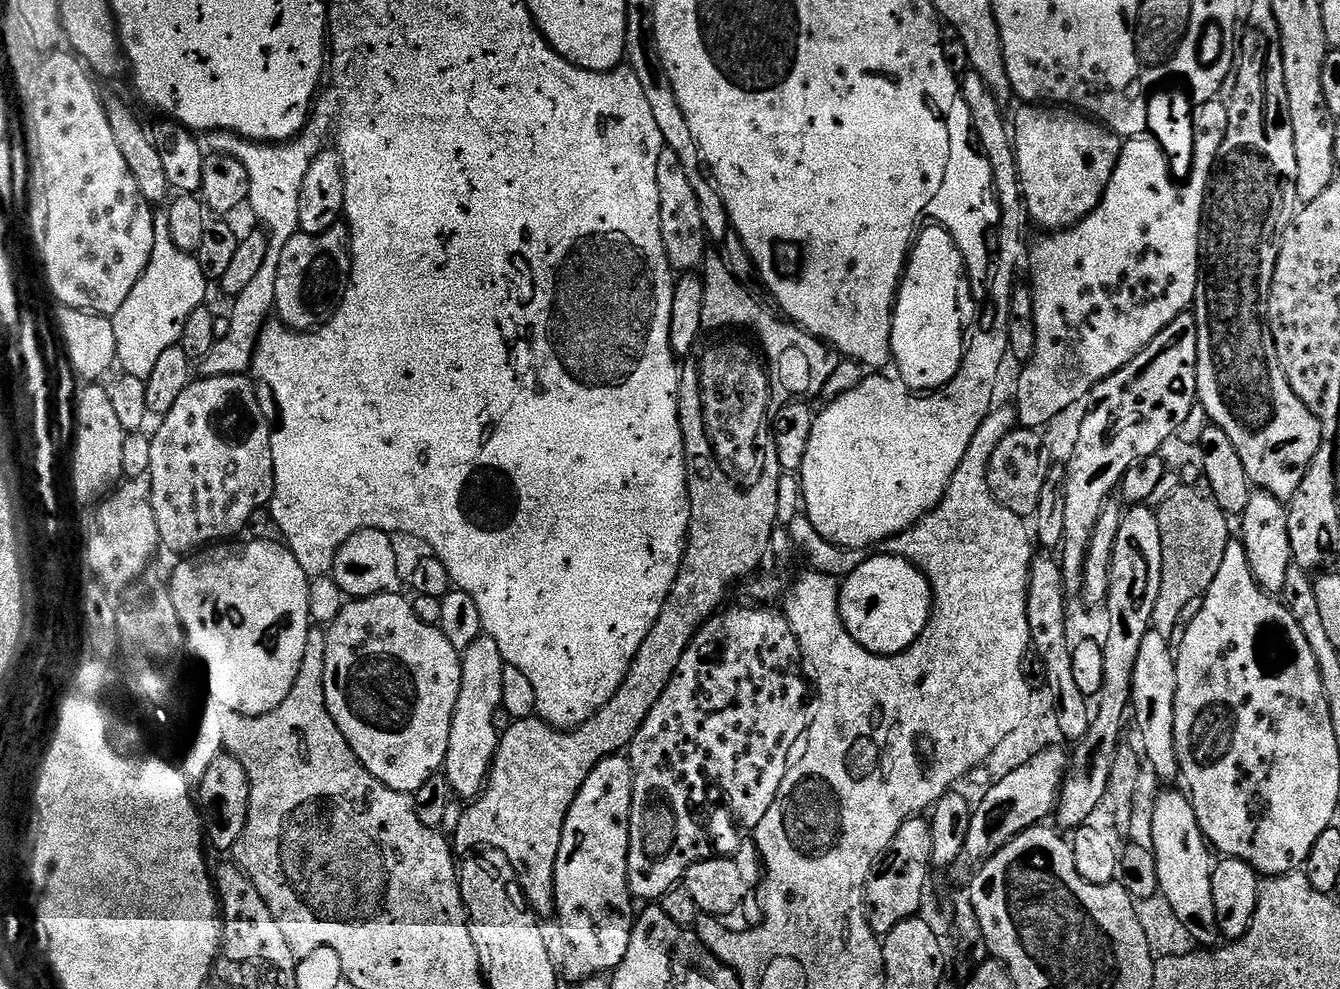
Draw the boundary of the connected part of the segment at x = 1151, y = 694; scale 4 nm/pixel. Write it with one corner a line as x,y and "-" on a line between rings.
1149,631
1142,638
1142,646
1138,650
1138,662
1134,662
1134,678
1132,679
1132,699
1130,701
1131,719
1136,719
1136,728
1140,731
1140,744
1144,747
1143,759
1164,780
1177,779
1180,776
1180,763
1174,742
1174,702
1176,701
1176,657
1169,637

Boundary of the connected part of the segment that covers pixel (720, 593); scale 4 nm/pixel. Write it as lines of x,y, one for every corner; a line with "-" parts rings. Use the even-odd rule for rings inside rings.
695,363
680,368
680,389
678,390
678,422
682,430
684,443
684,461
686,462
686,482
690,498
690,522
688,523
688,542
684,545
684,557
676,575
674,586
638,654
632,659
630,670
622,682
622,686
579,728
568,731
552,728
539,718
531,720
512,720
509,728
503,729
496,745
496,756
492,760
492,769
488,772
488,782
484,791
475,797
474,802
464,812
464,817
454,824
454,848
457,853
471,854
485,846
502,850
506,858
510,858
510,866
514,866
518,886
524,891
528,905
537,917
551,917
556,910
556,863
558,862
558,846
562,842
562,830
568,808
574,802
578,790
590,778
590,774
607,756
623,753
632,743
632,739
642,730
646,718
650,718
650,710
658,706
658,698
670,686
670,678
674,678
674,670
678,670
678,662
682,662
682,654
690,646
700,628
708,620
721,611
720,603
728,592
731,584
747,578
751,572
760,568
764,555
769,555
772,547
772,536
778,531
776,519
780,516
780,484
776,480
761,478
753,480
748,488
739,488
737,481
726,471
723,464
716,459
712,451
712,443
704,431
704,414
700,407
700,374

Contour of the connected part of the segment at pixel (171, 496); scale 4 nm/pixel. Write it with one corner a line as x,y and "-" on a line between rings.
247,375
242,376
206,376
193,379
178,394
178,402
159,421
160,429
156,433
151,433
152,445
150,446
150,466
147,472
147,479
152,479
150,483
150,499
154,518
158,522
158,534
160,543
165,549
172,552
184,552
180,554
192,554
205,546
215,545
217,542
228,542
239,532
243,533
250,522
250,514
259,508
268,508
272,502
274,494
274,454
272,453
272,425
264,416
264,411
260,405
260,399
256,396
255,383

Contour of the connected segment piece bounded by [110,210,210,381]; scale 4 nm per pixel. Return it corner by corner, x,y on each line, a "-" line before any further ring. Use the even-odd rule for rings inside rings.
160,210
154,214
154,250
151,252
151,261
142,278
135,284
130,296
123,302
121,309
117,310
110,318
114,326
117,363
125,375
147,381
154,372
155,363
166,350
175,347
185,329
186,320
196,308
201,307
207,300
206,292
210,286
208,279
203,274
197,257
191,253
181,251
172,240
169,228
167,211

